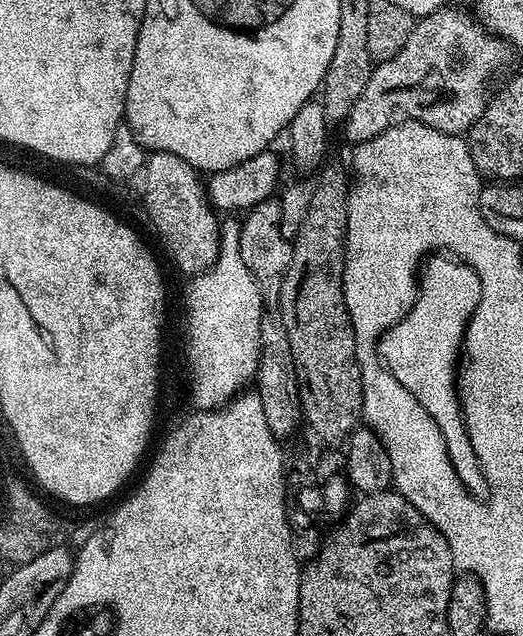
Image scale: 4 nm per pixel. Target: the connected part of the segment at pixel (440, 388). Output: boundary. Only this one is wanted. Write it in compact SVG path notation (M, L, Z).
M458 251L439 252L437 260L431 262L429 268L415 268L413 300L409 308L391 324L380 329L373 341L373 344L383 346L387 364L415 392L415 406L421 406L423 414L427 414L433 426L443 428L459 474L477 494L485 494L485 482L469 447L469 436L465 436L461 428L463 408L455 404L457 394L451 388L451 372L457 353L462 351L462 340L468 329L465 318L476 306L482 285L481 270L468 264L466 256Z

